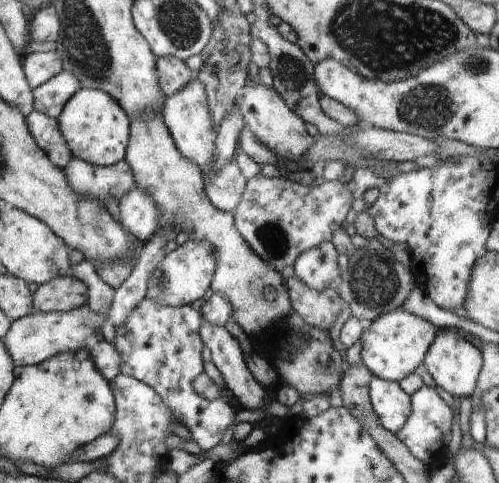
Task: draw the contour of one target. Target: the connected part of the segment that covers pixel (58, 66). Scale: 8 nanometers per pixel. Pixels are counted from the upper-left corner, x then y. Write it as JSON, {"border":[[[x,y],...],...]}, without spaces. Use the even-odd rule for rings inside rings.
{"border":[[[55,51],[32,53],[25,57],[24,75],[29,88],[35,90],[63,70],[61,59]]]}

